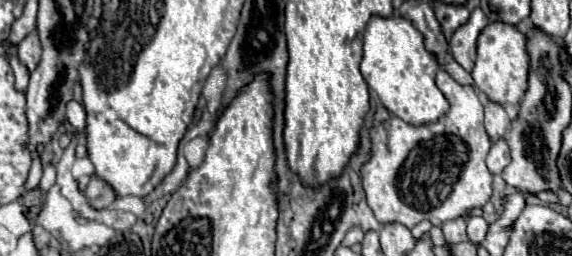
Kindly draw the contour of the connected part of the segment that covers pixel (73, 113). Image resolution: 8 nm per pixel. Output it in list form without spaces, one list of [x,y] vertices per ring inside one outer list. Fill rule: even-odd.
[[[75,100],[67,104],[67,119],[80,134],[83,133],[86,125],[86,113],[83,106]]]

